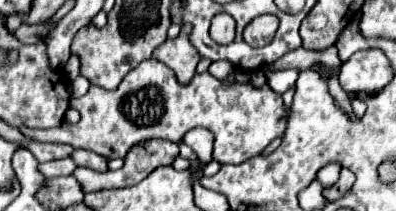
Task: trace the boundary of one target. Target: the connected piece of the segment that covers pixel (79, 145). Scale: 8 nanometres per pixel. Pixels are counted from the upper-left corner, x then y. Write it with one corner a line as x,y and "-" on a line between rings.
153,57
129,71
117,89
89,87
83,97
71,99
71,103
75,103
75,109
81,113
77,125
61,125
49,131
21,127
23,135
41,143
67,143
75,149
87,149
107,159
115,159
125,157
137,143
149,139
179,143
189,129
205,127
215,138
213,159
221,165
237,165
259,155
287,125
287,111
281,103
281,95
269,85
253,87
251,83
229,83
219,81
209,73
197,73
183,85
169,67

